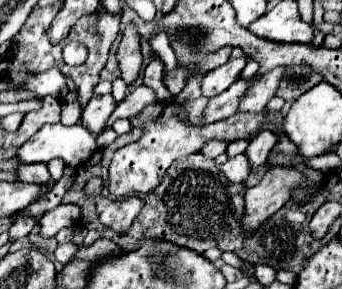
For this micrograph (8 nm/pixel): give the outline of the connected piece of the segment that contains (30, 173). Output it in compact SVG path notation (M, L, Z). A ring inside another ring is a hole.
M20 164L18 176L22 182L36 182L36 184L50 182L50 172L46 164Z

